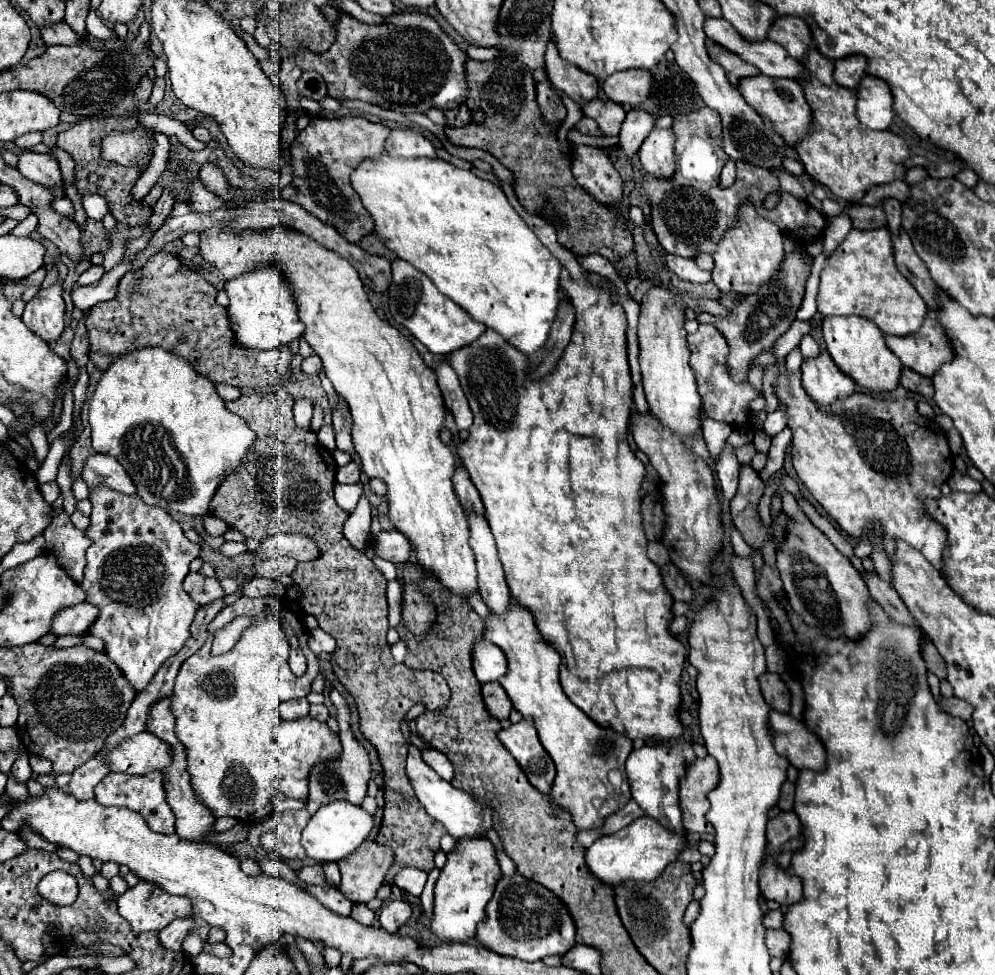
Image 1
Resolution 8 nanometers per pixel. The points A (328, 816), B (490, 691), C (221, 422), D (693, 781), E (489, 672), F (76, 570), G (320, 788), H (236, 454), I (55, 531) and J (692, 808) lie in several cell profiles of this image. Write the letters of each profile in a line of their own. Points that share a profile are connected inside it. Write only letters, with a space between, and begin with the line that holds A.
A
B
C H
D J
E
F I
G

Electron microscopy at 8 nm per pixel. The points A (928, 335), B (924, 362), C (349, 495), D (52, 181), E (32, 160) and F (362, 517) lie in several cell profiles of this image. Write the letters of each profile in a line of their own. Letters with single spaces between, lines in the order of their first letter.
A B
C
D E
F

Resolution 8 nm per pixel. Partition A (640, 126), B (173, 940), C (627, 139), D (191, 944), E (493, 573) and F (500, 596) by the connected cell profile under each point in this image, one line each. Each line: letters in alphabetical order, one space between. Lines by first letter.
A C
B
D
E F

